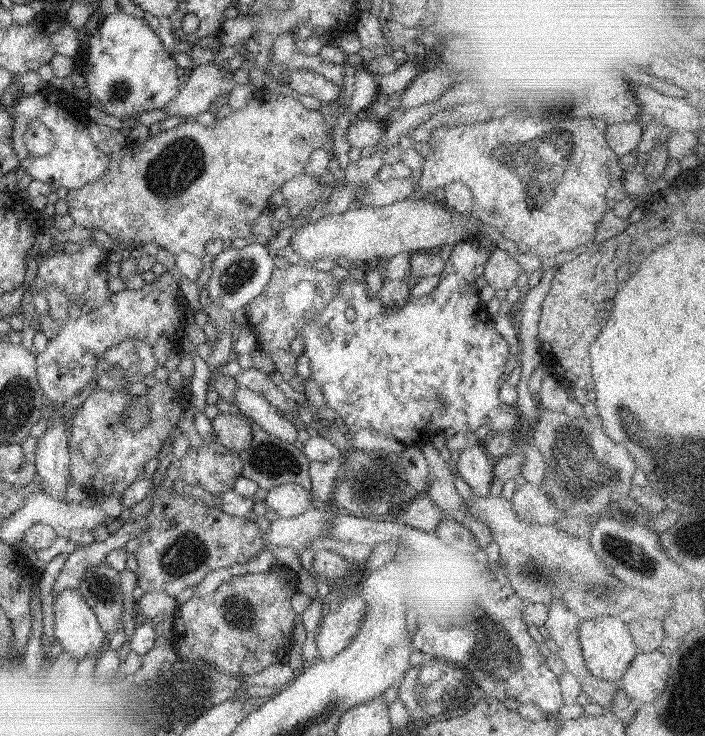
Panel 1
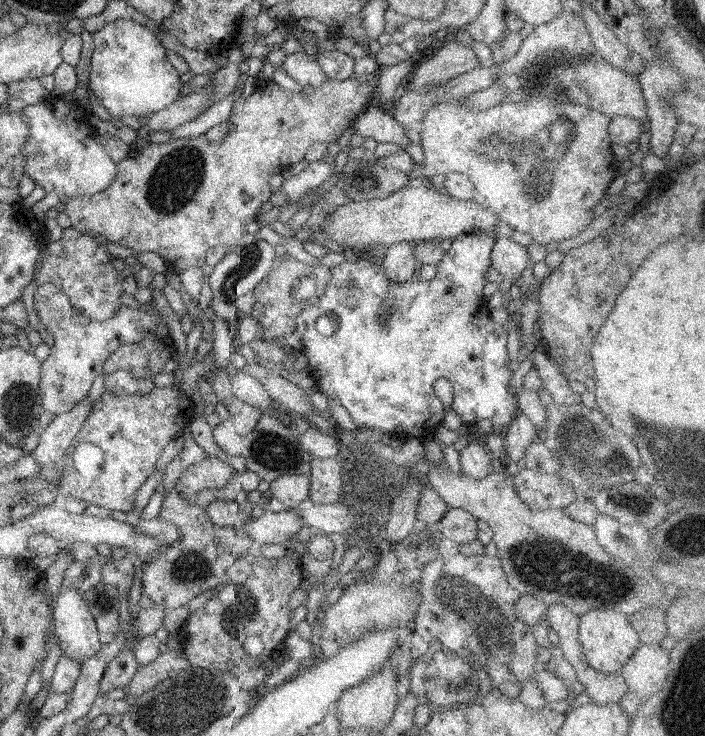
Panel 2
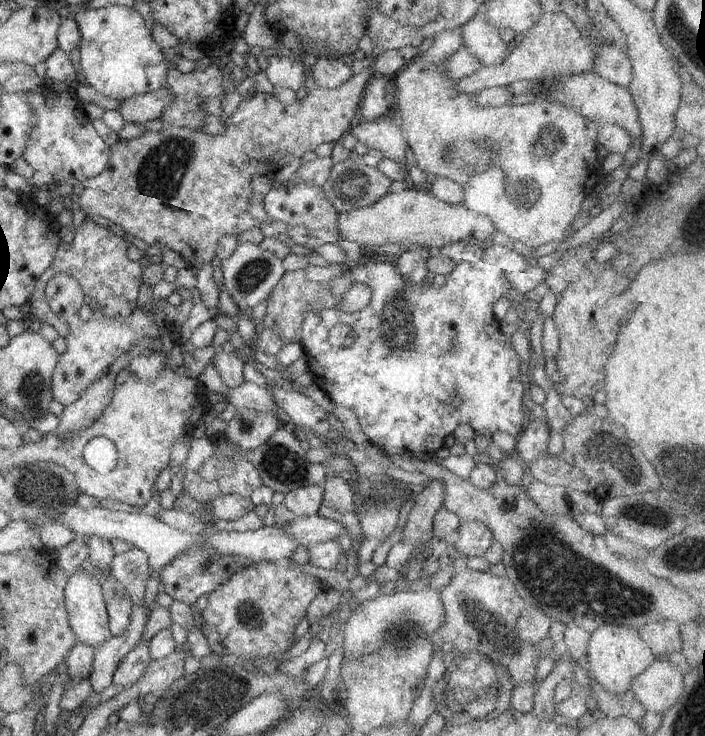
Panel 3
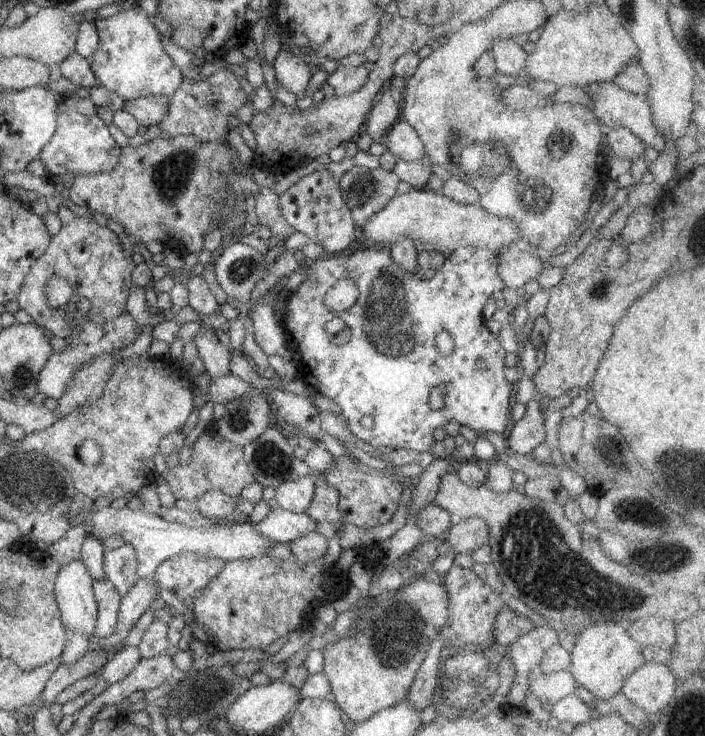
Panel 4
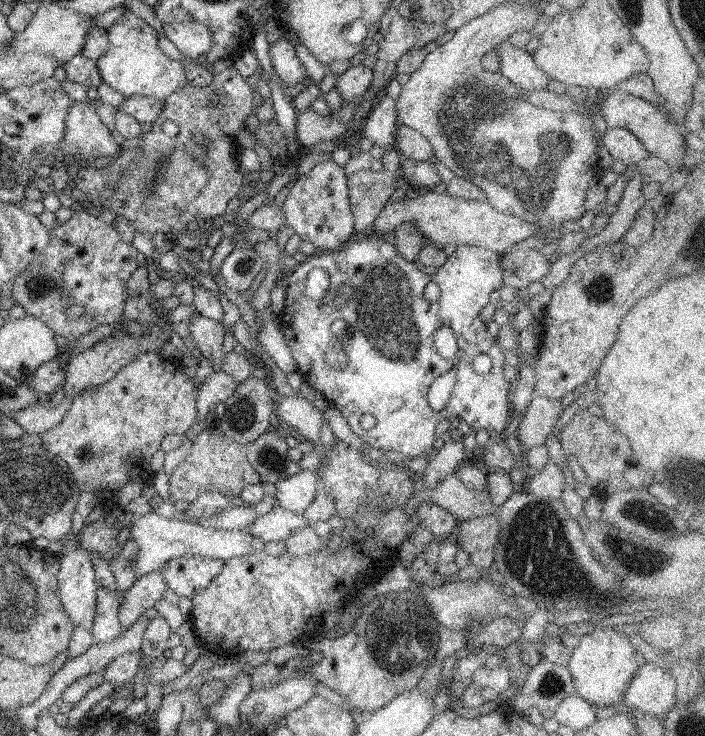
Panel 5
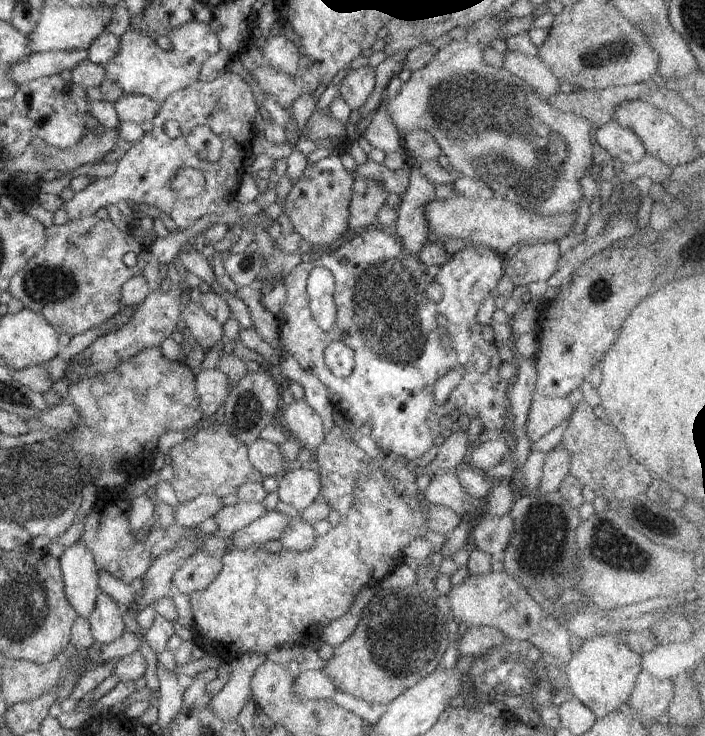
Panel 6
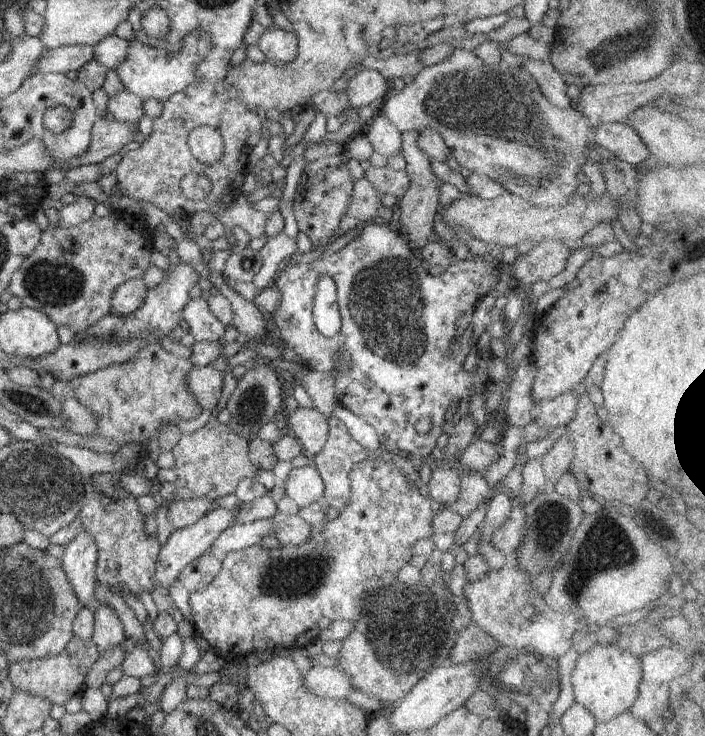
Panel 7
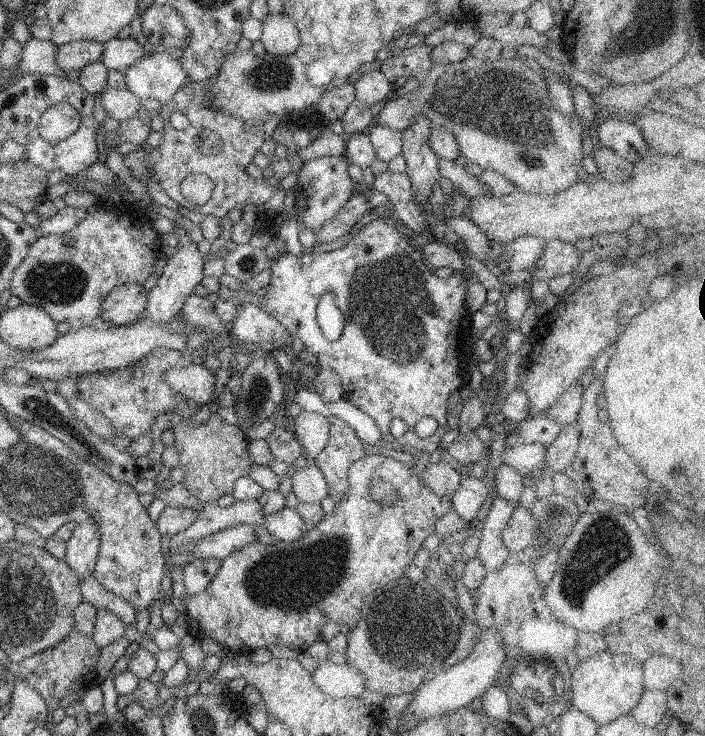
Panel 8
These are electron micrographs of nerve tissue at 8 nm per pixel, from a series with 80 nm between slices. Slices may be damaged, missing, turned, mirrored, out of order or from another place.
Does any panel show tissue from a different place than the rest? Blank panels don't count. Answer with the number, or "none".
none

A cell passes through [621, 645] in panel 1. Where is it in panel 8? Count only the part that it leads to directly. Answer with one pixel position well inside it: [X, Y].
[609, 685]

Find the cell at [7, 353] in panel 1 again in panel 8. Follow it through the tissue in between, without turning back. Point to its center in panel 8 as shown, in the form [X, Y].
[27, 327]

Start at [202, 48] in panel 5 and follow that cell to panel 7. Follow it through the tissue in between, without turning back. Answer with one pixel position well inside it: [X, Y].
[151, 73]

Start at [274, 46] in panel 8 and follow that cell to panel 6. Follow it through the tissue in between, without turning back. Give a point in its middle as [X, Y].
[282, 54]

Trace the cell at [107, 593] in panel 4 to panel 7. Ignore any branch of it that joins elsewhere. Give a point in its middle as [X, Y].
[108, 633]

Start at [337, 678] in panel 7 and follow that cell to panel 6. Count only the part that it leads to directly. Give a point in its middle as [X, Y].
[310, 685]

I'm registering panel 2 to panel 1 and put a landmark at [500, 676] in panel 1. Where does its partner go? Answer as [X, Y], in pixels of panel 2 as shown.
[500, 666]

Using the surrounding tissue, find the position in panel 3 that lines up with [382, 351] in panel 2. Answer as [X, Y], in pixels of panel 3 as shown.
[393, 364]

